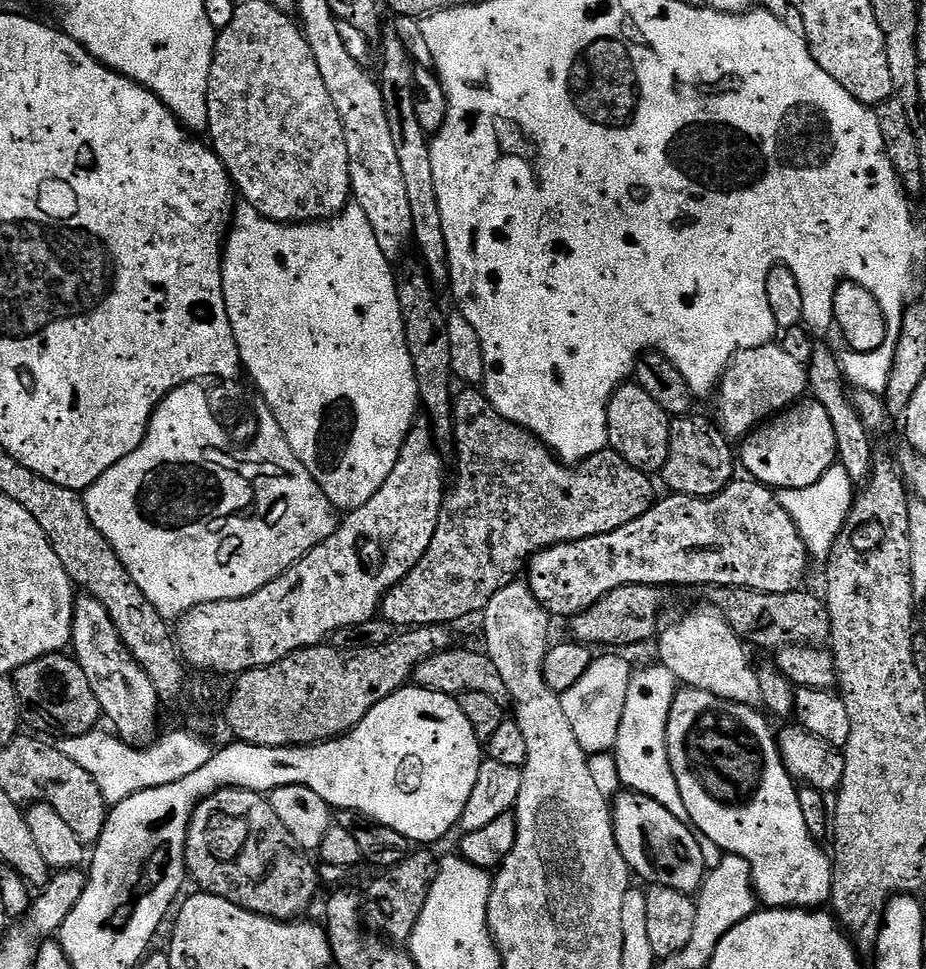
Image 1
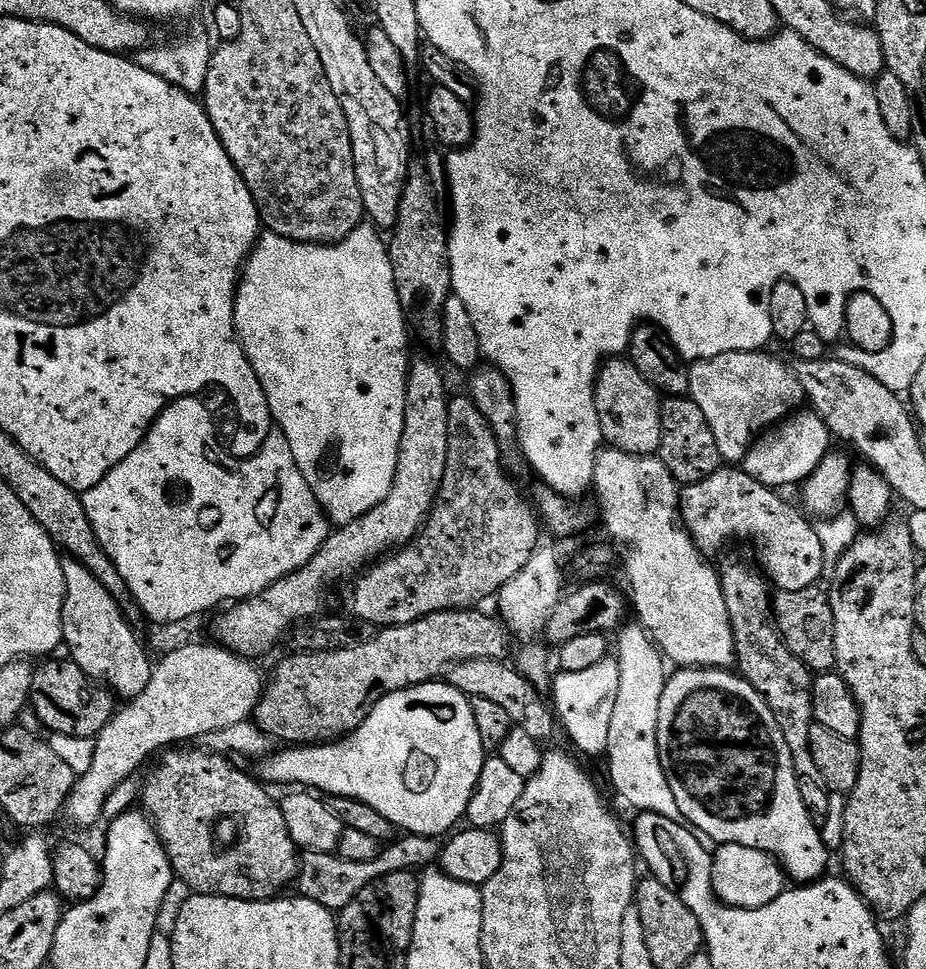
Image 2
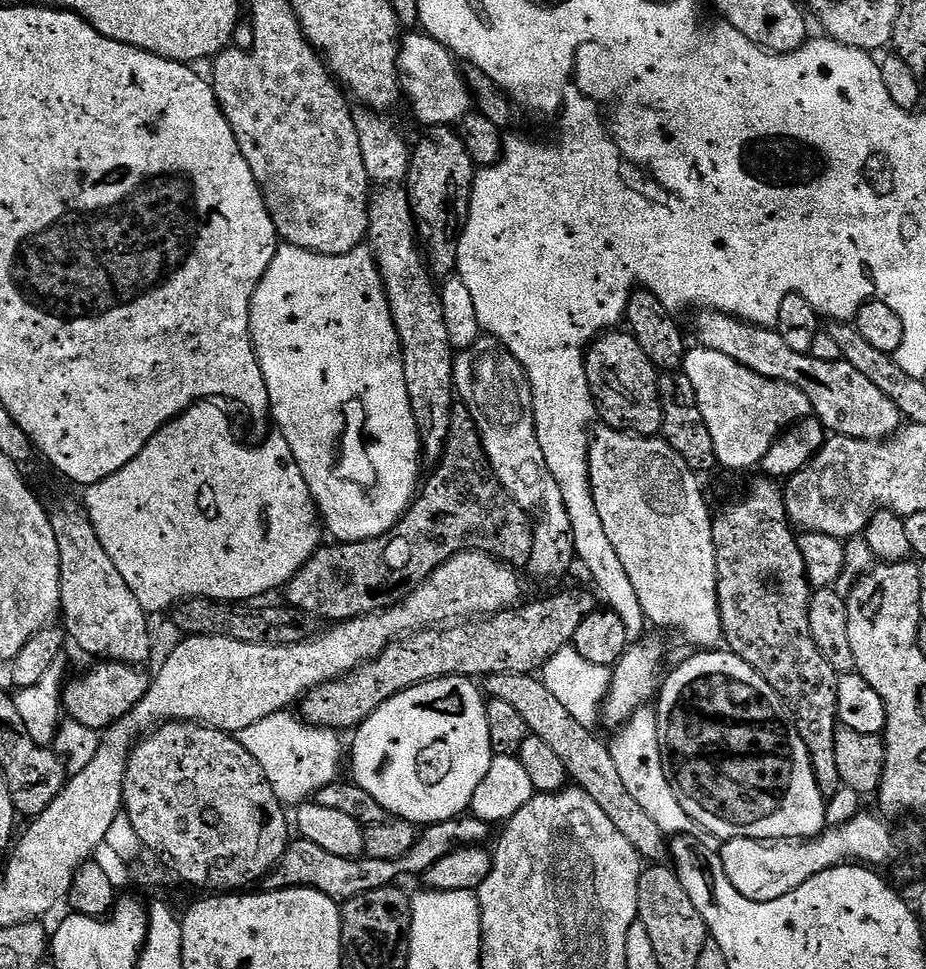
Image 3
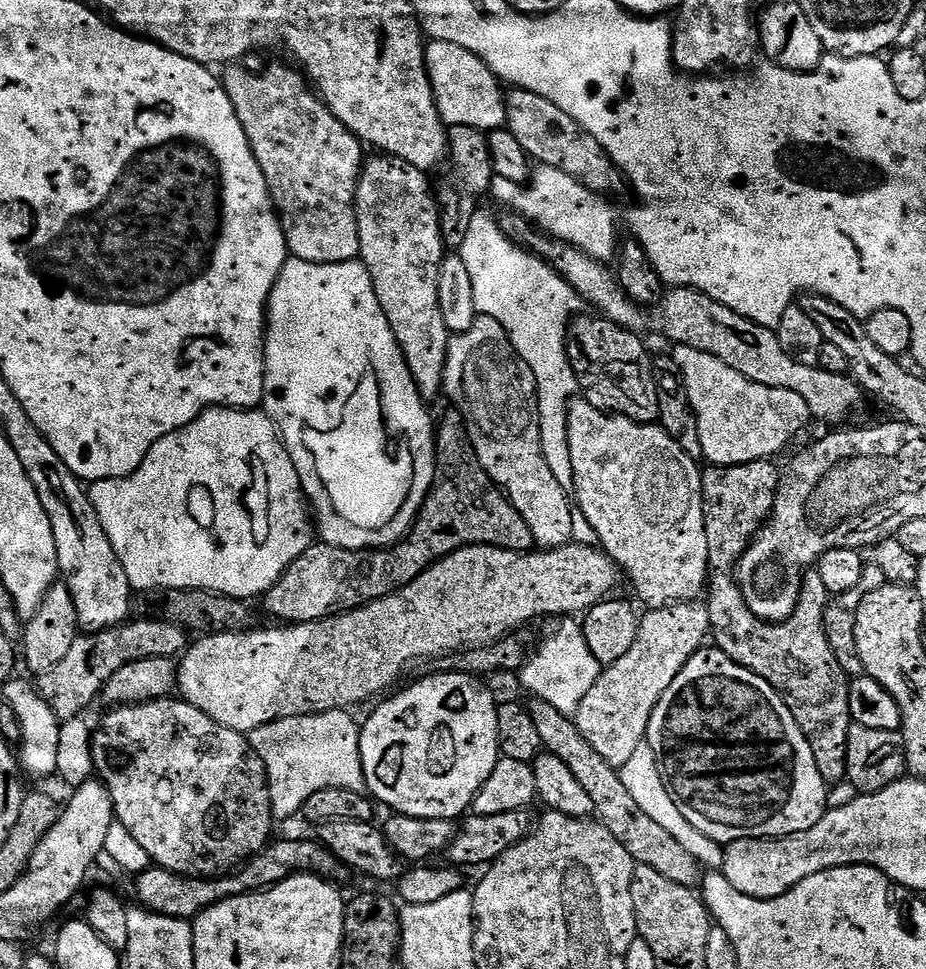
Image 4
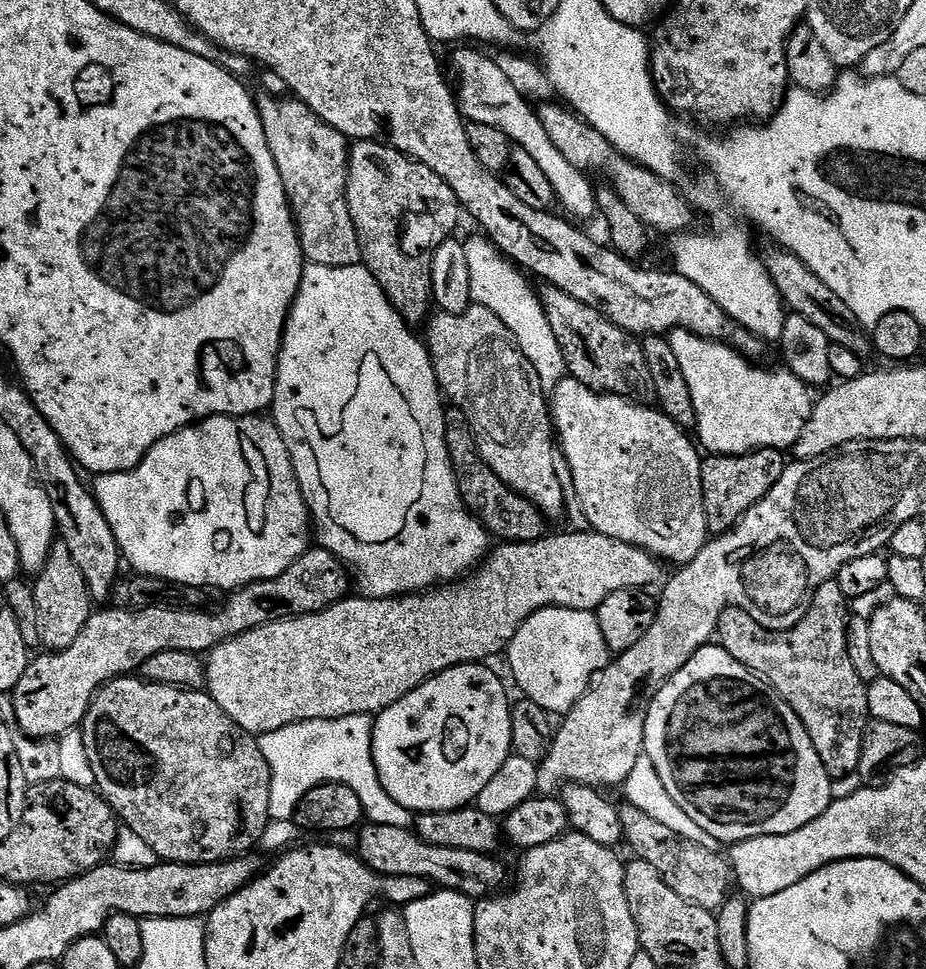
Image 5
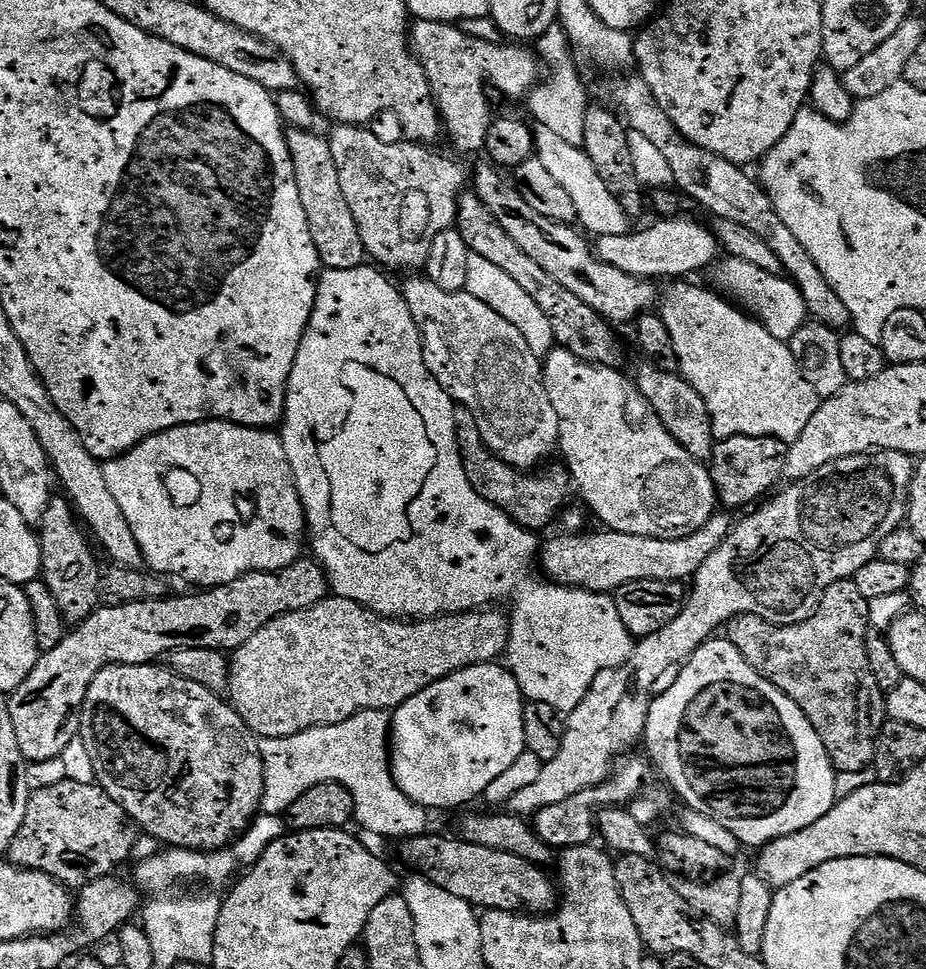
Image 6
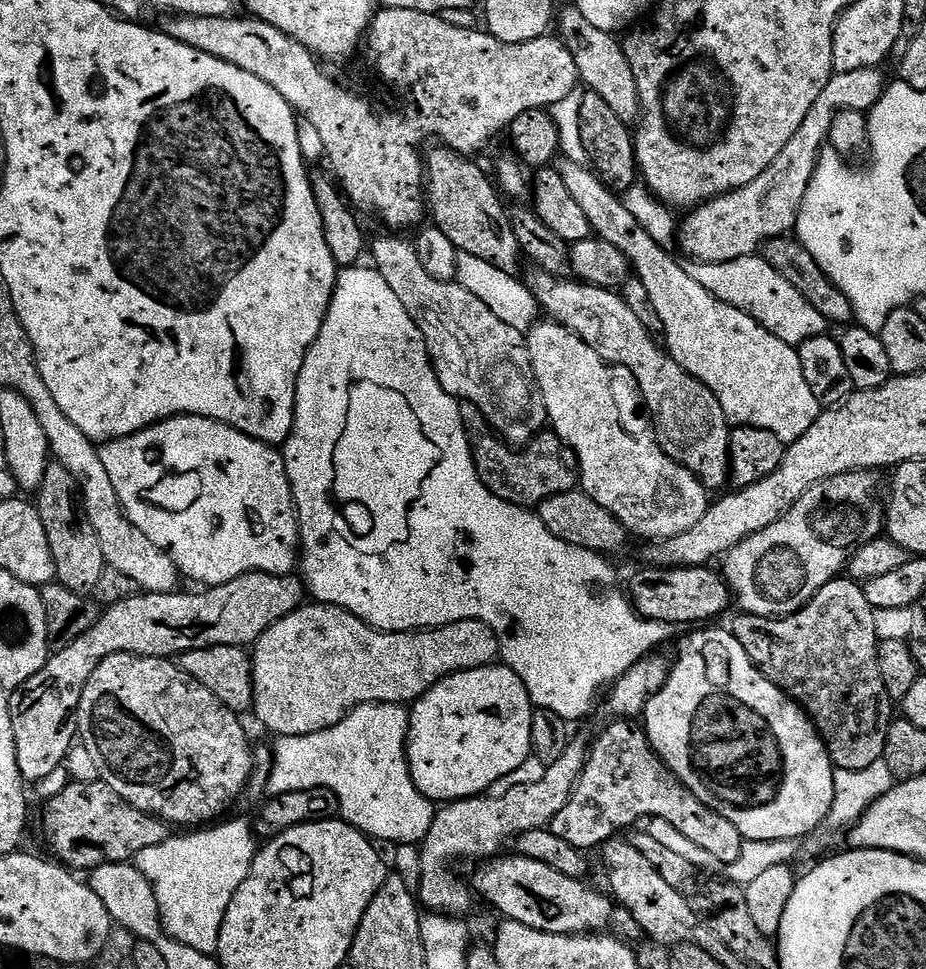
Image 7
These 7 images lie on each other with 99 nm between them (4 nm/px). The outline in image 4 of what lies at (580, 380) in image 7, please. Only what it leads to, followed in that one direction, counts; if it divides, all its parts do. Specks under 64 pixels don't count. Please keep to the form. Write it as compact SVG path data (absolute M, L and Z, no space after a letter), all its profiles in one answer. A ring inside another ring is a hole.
M579 402L580 404L573 403L568 410L568 437L570 438L570 462L574 462L574 482L576 483L576 487L574 489L574 500L578 505L579 515L582 517L584 515L584 520L589 524L590 527L596 531L596 536L600 541L598 541L599 547L603 549L603 551L607 552L609 556L612 557L613 560L616 561L617 565L622 569L623 575L626 577L626 580L629 580L632 583L632 588L636 591L636 596L641 600L642 603L648 604L649 609L653 608L663 608L669 604L674 604L677 602L692 602L697 599L696 596L705 591L706 585L710 580L710 569L708 566L708 547L706 546L706 522L704 521L704 507L702 506L702 482L700 481L702 475L701 465L696 465L697 461L690 454L686 454L686 450L682 450L682 446L678 441L671 436L664 428L660 427L659 423L655 424L640 424L637 420L631 420L630 418L626 418L625 416L618 416L611 412L603 412L602 410L598 410L594 405L587 402Z

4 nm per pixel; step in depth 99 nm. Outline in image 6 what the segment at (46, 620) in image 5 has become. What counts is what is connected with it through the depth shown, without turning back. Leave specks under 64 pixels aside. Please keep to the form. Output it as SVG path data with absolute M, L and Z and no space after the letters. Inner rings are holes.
M60 494L53 495L52 500L46 506L46 514L42 514L40 519L38 535L41 546L40 576L49 587L50 594L54 596L54 602L57 603L63 619L72 626L81 624L91 612L101 607L102 564L96 561L96 556L92 553L91 546L88 545L89 537L70 499Z

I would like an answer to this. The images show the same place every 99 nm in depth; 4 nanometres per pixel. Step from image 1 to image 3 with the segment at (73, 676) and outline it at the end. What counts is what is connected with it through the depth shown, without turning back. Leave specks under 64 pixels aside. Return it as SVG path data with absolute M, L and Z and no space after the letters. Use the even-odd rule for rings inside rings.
M100 662L97 665L97 668L90 669L81 680L76 680L73 684L71 682L64 684L62 708L66 713L67 719L78 722L87 728L107 730L113 724L117 724L126 714L130 714L130 710L134 710L134 706L138 706L138 702L142 702L142 698L146 698L146 690L150 683L150 676L149 673L144 673L145 669L143 667L133 667L131 664Z

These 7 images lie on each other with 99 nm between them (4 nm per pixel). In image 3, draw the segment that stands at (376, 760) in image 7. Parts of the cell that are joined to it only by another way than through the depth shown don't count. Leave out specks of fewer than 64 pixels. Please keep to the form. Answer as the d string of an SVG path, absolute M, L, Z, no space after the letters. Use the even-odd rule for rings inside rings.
M286 710L270 714L270 718L254 722L254 726L246 726L246 730L238 733L238 739L245 753L255 758L281 804L299 806L315 797L319 788L337 783L340 763L346 760L346 744L340 741L339 731L315 728L290 715Z

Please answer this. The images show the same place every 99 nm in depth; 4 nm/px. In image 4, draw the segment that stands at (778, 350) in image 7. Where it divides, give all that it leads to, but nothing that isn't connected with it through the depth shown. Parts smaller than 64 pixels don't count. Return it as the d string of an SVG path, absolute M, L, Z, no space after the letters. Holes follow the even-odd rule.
M429 39L424 50L424 61L436 105L445 125L470 126L485 134L505 127L508 119L506 92L501 81L482 62L482 58L470 54L470 50L462 46L454 46L454 42ZM685 344L675 345L671 350L673 358L676 359L675 367L690 394L690 406L694 410L698 426L700 450L703 459L708 459L709 465L732 466L776 458L776 455L807 426L808 420L813 419L810 406L806 406L806 398L802 398L802 394L796 394L794 390L754 382L726 362L719 360L714 354L696 350Z

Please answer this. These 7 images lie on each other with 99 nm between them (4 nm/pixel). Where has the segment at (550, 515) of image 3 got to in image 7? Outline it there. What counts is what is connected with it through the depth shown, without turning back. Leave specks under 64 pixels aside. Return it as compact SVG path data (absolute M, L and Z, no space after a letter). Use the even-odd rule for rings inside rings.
M415 243L390 245L388 253L374 261L374 267L382 274L382 278L386 278L386 282L390 282L390 290L394 290L398 298L402 298L402 306L406 306L406 310L416 321L420 333L424 335L424 341L428 343L437 378L450 395L460 402L472 400L474 407L481 408L492 419L493 426L497 428L495 431L509 445L527 445L533 437L545 431L548 411L542 398L542 390L538 386L538 378L534 374L534 366L530 362L525 333L514 330L514 326L506 326L506 322L502 322L502 318L498 318L498 314L494 314L494 310L490 310L484 300L470 294L470 290L463 288L460 283L451 280L437 280L433 283L430 274L426 274L426 266L418 262Z

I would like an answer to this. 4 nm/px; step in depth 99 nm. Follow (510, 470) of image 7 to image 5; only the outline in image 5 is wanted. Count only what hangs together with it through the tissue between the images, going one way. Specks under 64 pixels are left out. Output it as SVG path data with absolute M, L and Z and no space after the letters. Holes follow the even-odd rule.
M456 418L449 423L446 430L446 446L468 511L488 529L489 537L496 539L497 536L497 541L500 542L525 544L531 540L541 540L545 536L546 521L539 510L529 500L503 484L480 457L476 439L467 420Z

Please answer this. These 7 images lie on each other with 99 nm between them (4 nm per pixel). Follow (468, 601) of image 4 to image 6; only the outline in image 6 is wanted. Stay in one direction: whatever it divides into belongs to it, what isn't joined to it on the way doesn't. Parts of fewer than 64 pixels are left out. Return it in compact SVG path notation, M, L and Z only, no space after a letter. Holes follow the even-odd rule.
M713 514L694 534L686 538L650 538L638 534L622 534L611 530L599 530L600 532L585 531L579 535L559 534L549 544L545 543L538 553L538 564L545 577L551 578L557 585L569 584L572 588L585 588L588 592L608 592L614 594L626 582L642 582L643 580L678 580L681 582L691 581L702 562L722 546L722 542L732 533L734 520L728 516ZM332 594L306 610L291 612L262 626L250 642L231 653L227 695L242 722L265 740L346 722L346 718L362 710L394 710L451 672L499 661L508 646L510 623L509 617L500 612L458 612L409 622L380 616L358 602Z

